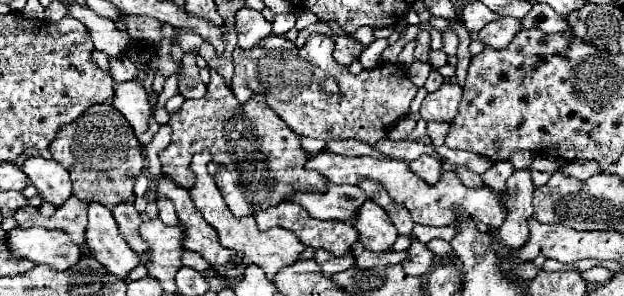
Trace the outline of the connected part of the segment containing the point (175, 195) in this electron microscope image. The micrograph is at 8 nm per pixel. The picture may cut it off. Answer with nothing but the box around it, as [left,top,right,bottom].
[155,174,245,276]

